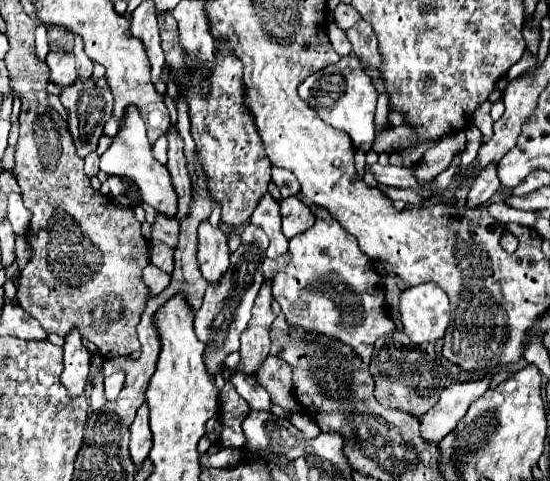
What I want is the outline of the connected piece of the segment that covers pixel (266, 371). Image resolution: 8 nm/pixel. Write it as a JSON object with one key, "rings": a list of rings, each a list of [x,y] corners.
{"rings":[[[267,356],[263,364],[259,366],[259,372],[255,374],[259,384],[269,392],[271,400],[279,404],[285,410],[299,410],[299,402],[293,396],[293,386],[291,386],[291,368],[275,356]]]}

